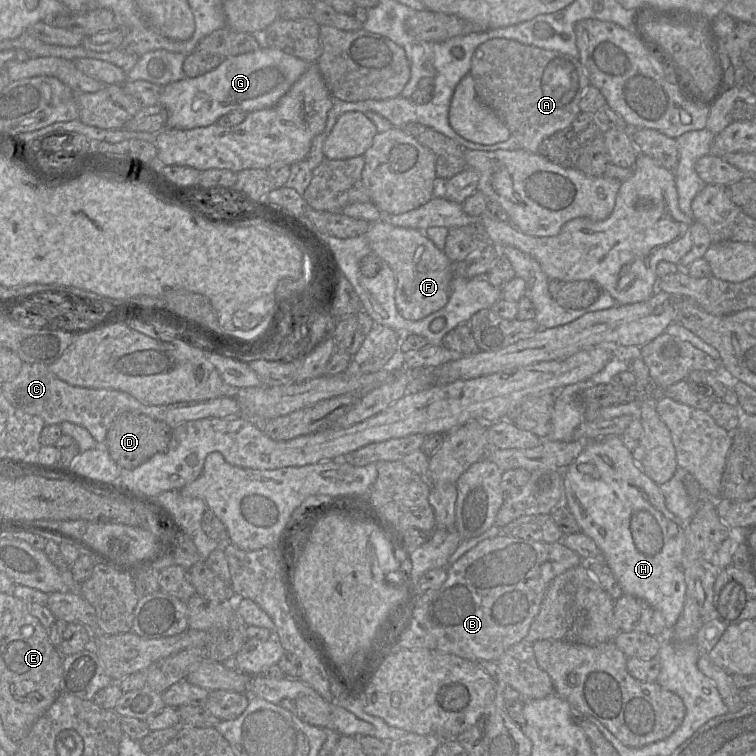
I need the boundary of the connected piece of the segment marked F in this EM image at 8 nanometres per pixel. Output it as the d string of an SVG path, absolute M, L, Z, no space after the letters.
M384 216L381 220L371 223L364 236L369 242L372 254L386 262L394 272L396 278L395 303L398 312L405 319L421 320L447 304L451 291L451 281L455 276L455 264L442 250L435 246L424 232L394 226L387 222Z

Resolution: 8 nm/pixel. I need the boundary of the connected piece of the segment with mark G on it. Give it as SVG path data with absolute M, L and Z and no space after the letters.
M262 45L258 49L225 58L215 69L195 78L184 78L163 87L159 103L168 112L166 128L189 130L215 124L223 115L232 111L242 111L246 114L275 105L292 85L314 63L308 63L300 58L289 55L280 49Z

